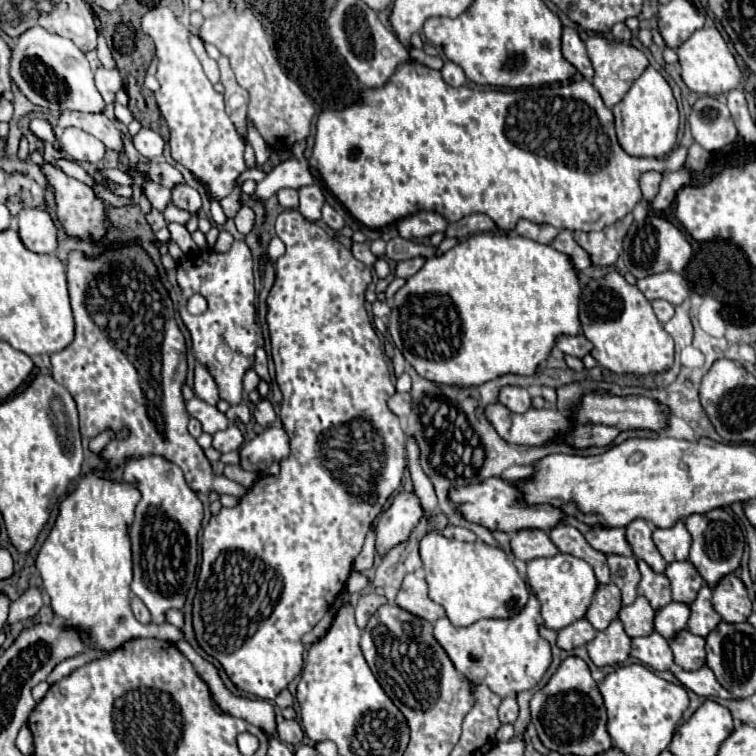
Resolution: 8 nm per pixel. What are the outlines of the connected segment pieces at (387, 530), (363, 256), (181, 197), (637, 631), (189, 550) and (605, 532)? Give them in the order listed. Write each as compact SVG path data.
M401 491L395 495L391 507L383 511L379 523L375 525L377 531L377 551L385 555L391 547L405 541L411 529L421 521L423 507L419 505L419 497L411 491Z
M353 243L351 251L353 251L353 255L355 255L359 261L363 261L367 267L373 267L373 263L375 263L377 257L371 253L369 243Z
M185 183L175 185L175 189L171 189L171 203L189 213L197 213L201 209L201 195Z
M639 595L635 599L635 603L625 605L619 611L619 621L623 623L625 633L629 637L651 635L653 633L653 617L655 617L655 611L643 595Z
M151 455L129 461L123 481L141 491L135 521L129 529L133 545L133 583L131 591L147 605L153 623L163 623L167 609L183 609L187 591L197 569L197 533L201 529L203 505L183 479L181 469L163 457Z
M593 527L585 539L591 547L605 555L633 555L623 527Z

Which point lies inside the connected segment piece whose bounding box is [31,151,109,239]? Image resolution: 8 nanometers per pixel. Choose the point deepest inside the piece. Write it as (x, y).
(83, 215)

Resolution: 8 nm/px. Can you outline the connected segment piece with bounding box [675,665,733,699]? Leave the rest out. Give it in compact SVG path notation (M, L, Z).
M707 665L697 669L697 671L675 669L675 675L683 687L695 691L701 697L723 697L723 699L729 697L729 699L733 699L733 695L719 685L719 681L715 679L715 675L711 673L711 669Z

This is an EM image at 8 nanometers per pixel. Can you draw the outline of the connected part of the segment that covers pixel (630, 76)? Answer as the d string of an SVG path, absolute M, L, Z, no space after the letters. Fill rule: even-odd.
M591 35L585 45L587 45L587 55L589 55L589 59L593 63L593 69L595 69L593 87L601 93L603 103L611 109L615 103L619 103L623 99L623 95L633 85L633 81L641 77L641 73L647 69L649 61L639 49L635 49L631 45L625 45L625 43L609 41L609 39L601 37L601 35Z

